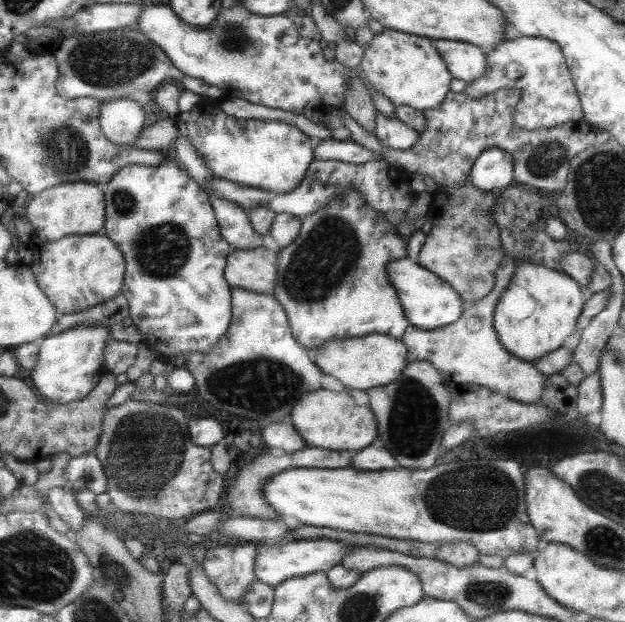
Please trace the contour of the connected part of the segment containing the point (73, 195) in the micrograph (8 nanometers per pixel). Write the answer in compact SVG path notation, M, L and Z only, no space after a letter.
M83 181L68 182L35 195L25 205L24 220L33 226L34 243L55 242L71 235L102 233L105 211L103 186Z

